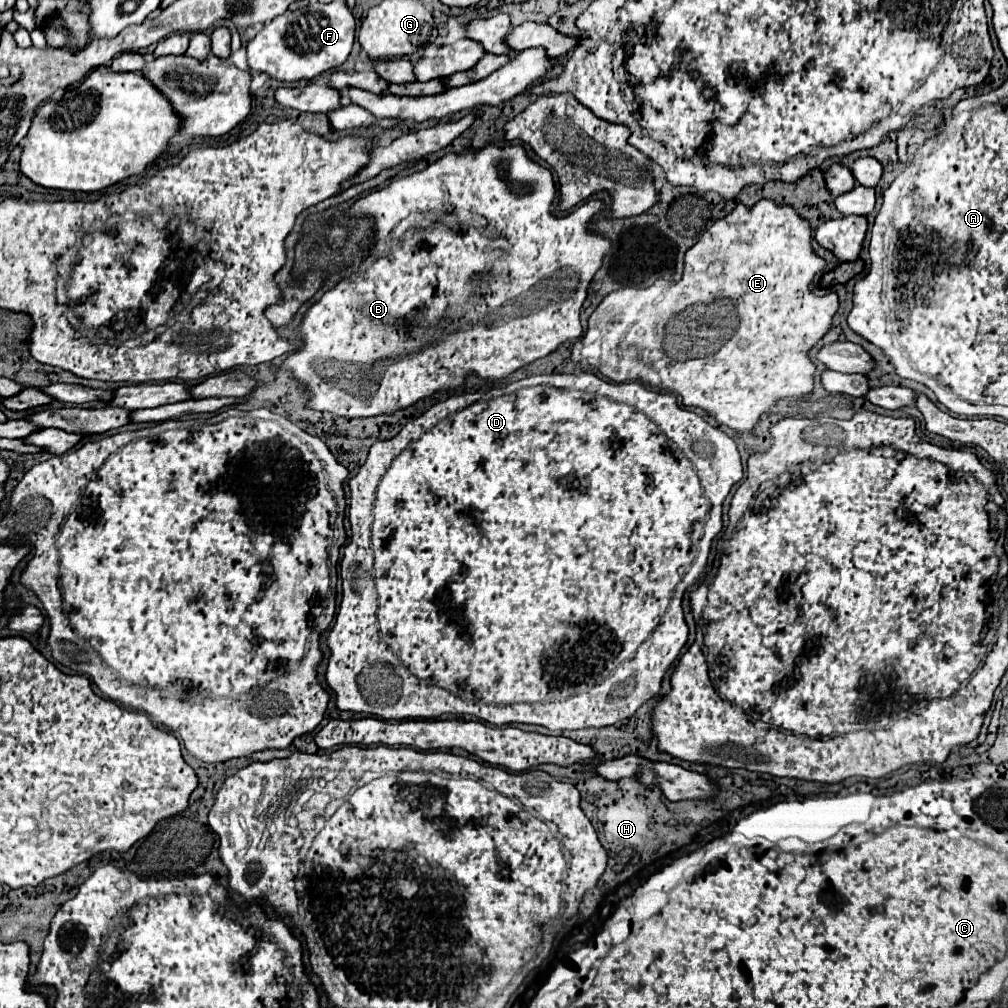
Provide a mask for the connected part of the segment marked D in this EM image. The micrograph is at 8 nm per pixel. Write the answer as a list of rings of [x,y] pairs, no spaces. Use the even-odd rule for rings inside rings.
[[[592,372],[541,374],[532,375],[504,387],[495,386],[488,392],[453,395],[444,402],[438,402],[416,420],[410,420],[394,438],[372,444],[366,464],[358,470],[356,476],[348,480],[348,488],[350,488],[348,520],[352,526],[352,536],[344,548],[344,556],[340,562],[342,602],[336,614],[334,628],[326,636],[330,656],[328,656],[328,668],[324,678],[326,678],[326,684],[336,694],[336,708],[364,712],[386,720],[438,718],[442,714],[472,714],[492,726],[506,726],[506,724],[520,722],[520,724],[544,726],[548,730],[604,728],[632,716],[646,700],[660,694],[660,682],[666,670],[678,658],[680,650],[688,640],[688,626],[682,614],[682,596],[706,570],[712,538],[722,530],[722,502],[728,496],[730,488],[742,478],[742,474],[744,472],[740,464],[740,454],[736,450],[734,440],[728,434],[710,426],[696,412],[680,408],[674,394],[646,388],[640,382],[610,384],[608,380],[598,378]],[[364,672],[366,672],[366,694],[360,682]]]

